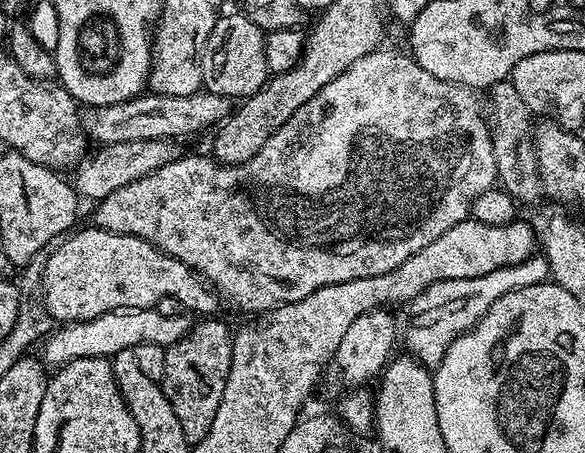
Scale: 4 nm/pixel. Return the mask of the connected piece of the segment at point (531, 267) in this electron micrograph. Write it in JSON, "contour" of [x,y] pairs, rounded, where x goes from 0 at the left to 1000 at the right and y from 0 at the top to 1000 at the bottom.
{"contour":[[[928,561],[908,563],[885,585],[844,594],[831,611],[803,611],[783,620],[749,620],[720,647],[715,662],[718,689],[697,722],[697,766],[709,790],[726,810],[742,815],[756,797],[762,770],[785,740],[793,740],[827,698],[829,684],[865,647],[887,634],[897,636],[915,625],[928,625],[938,614],[937,581]]]}

